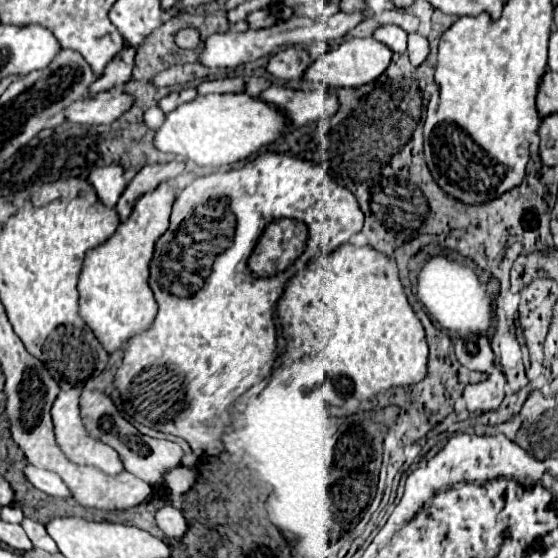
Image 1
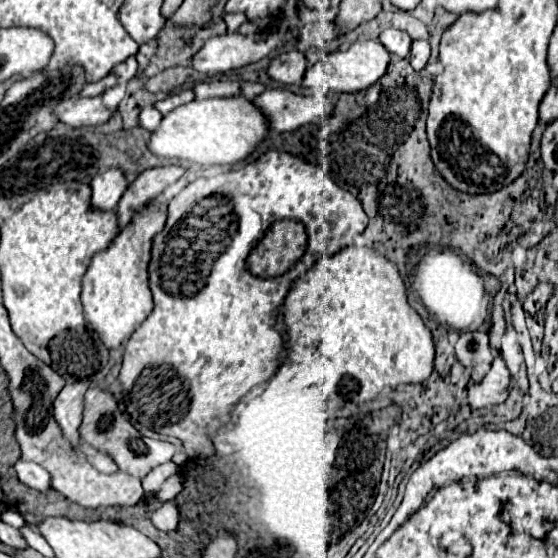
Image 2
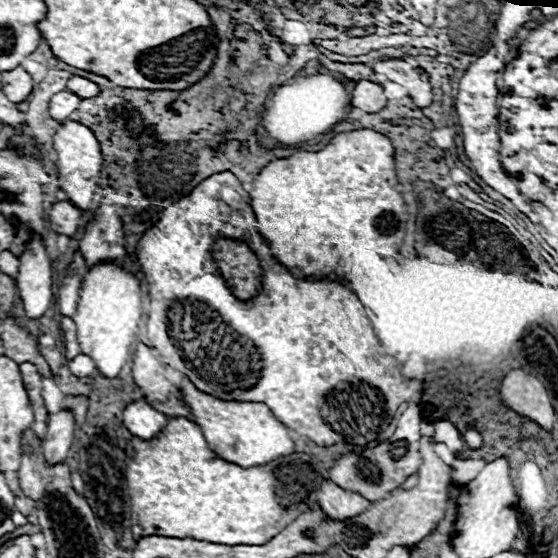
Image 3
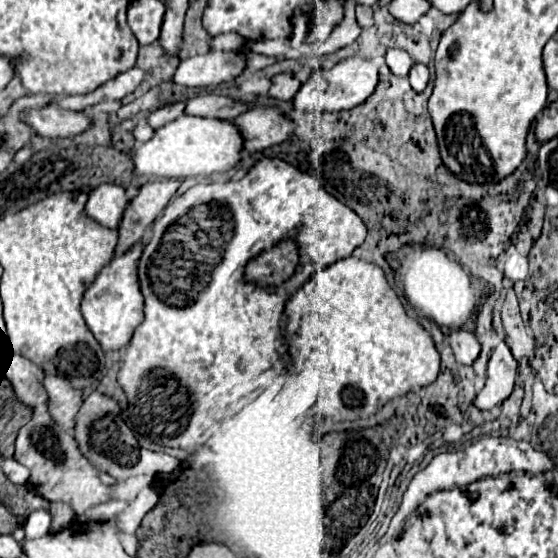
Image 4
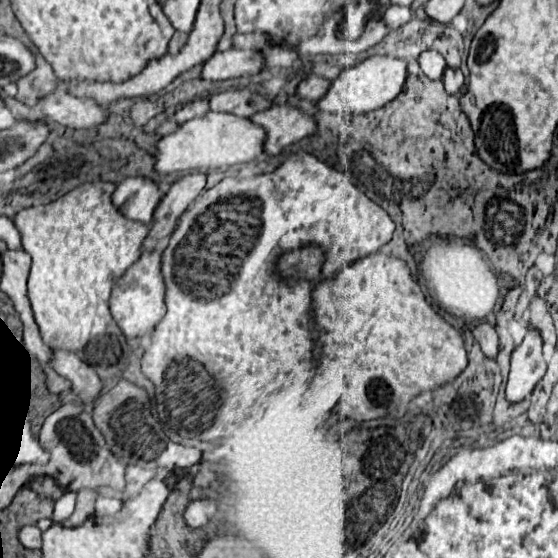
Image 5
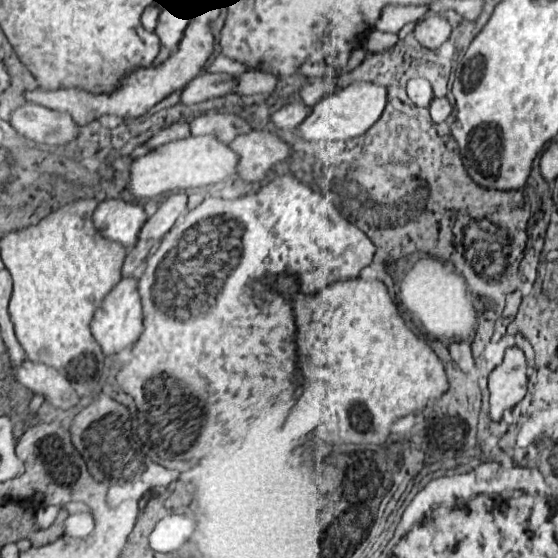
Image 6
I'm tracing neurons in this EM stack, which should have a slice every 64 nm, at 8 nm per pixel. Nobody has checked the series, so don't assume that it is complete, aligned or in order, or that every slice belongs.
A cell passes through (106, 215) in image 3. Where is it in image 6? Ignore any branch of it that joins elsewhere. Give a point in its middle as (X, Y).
(259, 151)

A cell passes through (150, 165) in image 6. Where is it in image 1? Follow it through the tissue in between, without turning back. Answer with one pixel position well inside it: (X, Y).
(218, 130)

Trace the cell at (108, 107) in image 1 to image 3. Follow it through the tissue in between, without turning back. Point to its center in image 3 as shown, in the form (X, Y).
(59, 439)

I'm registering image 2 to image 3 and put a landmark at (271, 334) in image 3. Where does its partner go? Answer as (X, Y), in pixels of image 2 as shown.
(219, 298)

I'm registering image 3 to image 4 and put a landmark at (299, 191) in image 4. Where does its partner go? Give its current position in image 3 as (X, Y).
(175, 227)

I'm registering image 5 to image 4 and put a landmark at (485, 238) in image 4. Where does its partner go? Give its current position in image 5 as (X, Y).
(512, 236)

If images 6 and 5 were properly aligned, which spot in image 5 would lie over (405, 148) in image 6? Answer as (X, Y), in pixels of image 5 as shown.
(423, 124)

